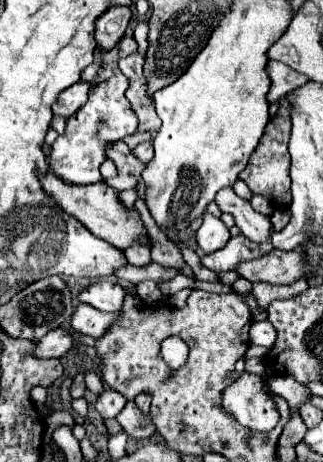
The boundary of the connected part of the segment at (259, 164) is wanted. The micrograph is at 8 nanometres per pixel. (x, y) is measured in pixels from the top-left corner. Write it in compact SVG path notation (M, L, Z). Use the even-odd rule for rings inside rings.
M287 98L279 100L279 110L275 114L275 118L267 124L265 134L257 146L257 150L253 152L247 168L239 174L241 180L247 182L247 186L251 188L253 194L261 194L269 200L275 200L271 204L275 206L283 206L287 208L291 204L291 192L289 192L289 152L287 152L287 142L289 142L289 132L291 132L291 118L289 118L289 102Z

